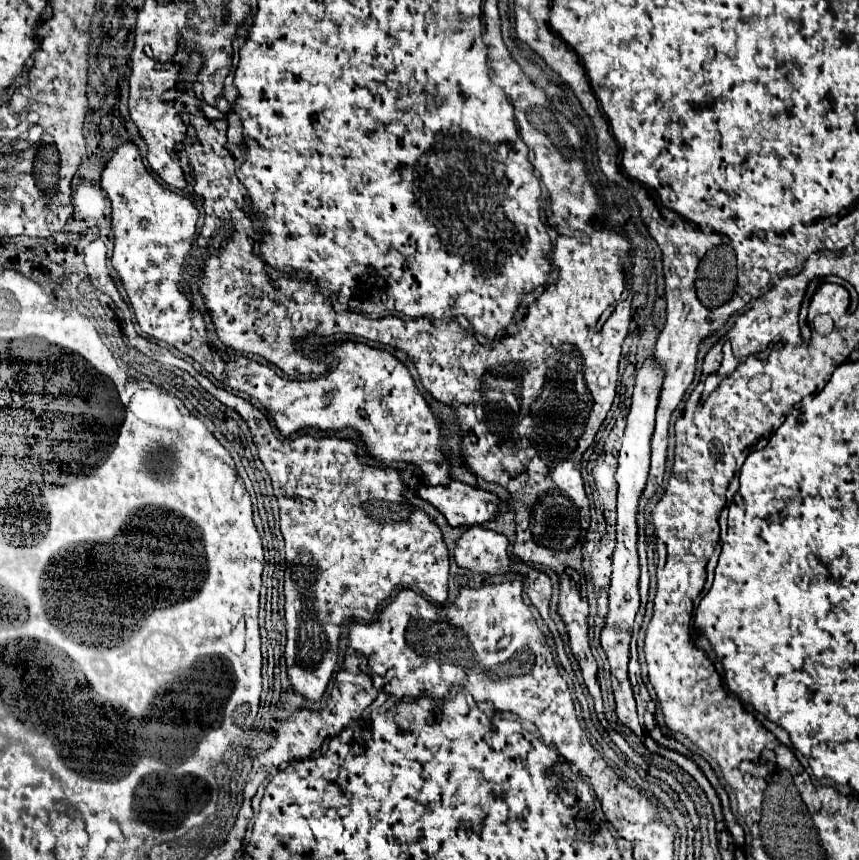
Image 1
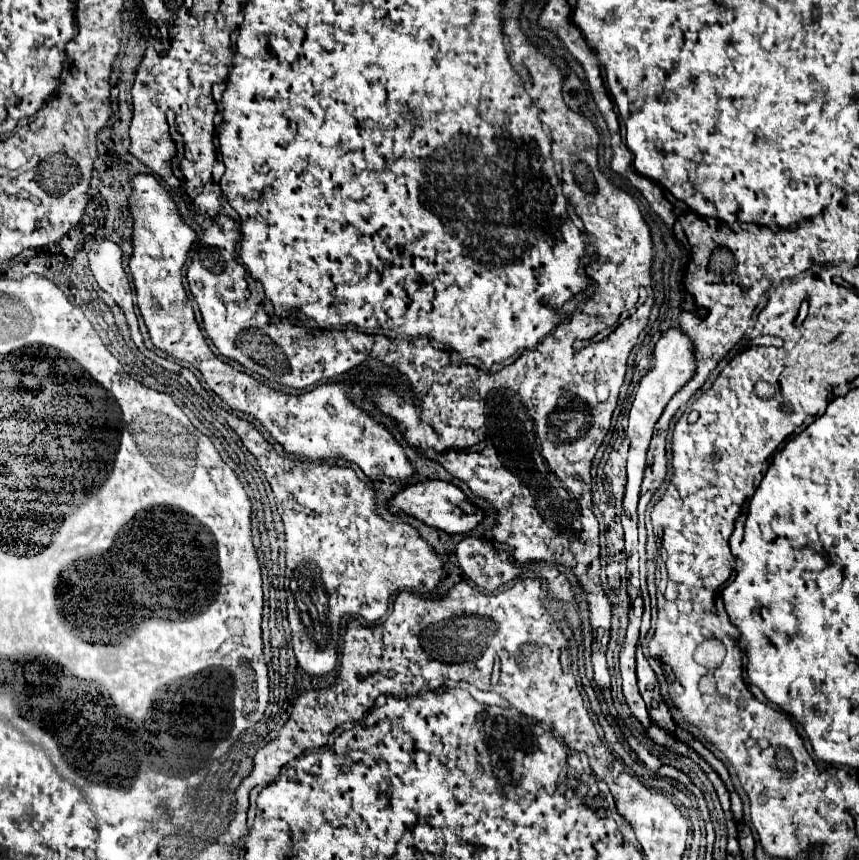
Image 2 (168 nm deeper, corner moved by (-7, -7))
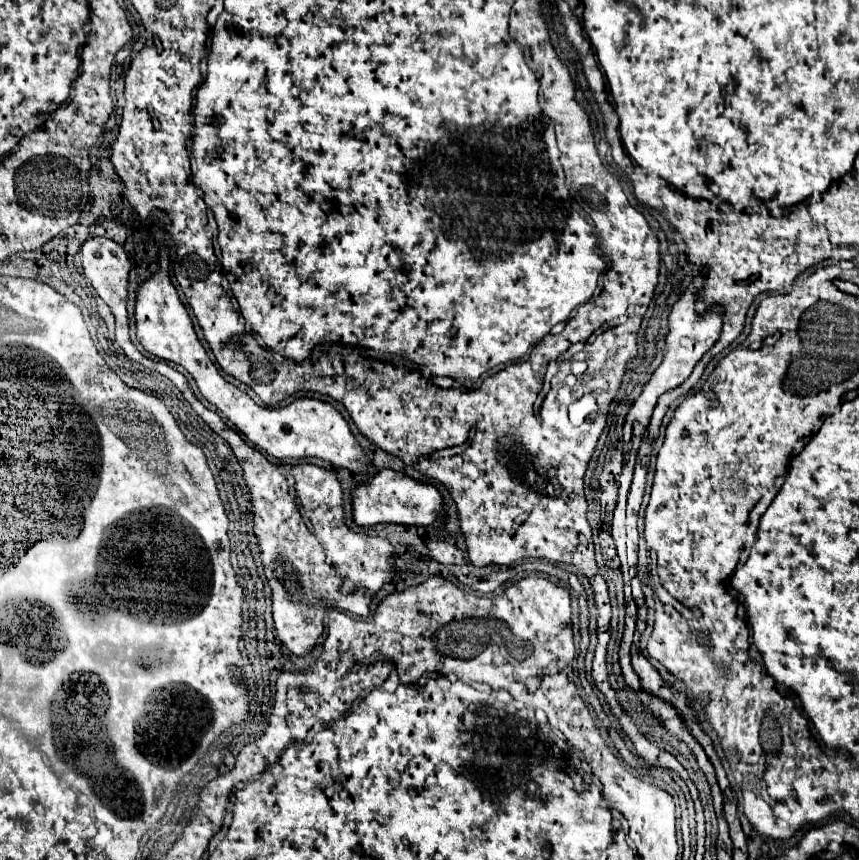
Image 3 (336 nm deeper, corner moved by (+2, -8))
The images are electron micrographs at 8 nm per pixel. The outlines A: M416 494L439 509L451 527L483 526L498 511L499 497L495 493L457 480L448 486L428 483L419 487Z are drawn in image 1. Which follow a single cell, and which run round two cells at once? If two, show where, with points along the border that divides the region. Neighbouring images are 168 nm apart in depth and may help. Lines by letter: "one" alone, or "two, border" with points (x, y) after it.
A: one

